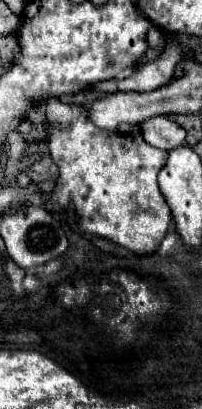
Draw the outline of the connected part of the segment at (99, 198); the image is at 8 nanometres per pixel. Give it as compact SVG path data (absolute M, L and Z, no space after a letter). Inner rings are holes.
M55 98L47 100L47 120L53 126L51 138L47 142L49 154L61 172L57 188L51 194L51 200L59 206L67 206L69 202L73 202L75 214L79 218L79 228L83 232L109 238L139 256L155 254L171 226L171 210L163 200L157 184L157 174L167 162L167 152L147 144L141 136L138 125L131 125L129 132L122 133L117 133L115 130L99 130L87 120L87 110L83 106L61 104Z

